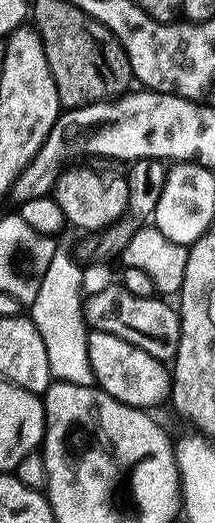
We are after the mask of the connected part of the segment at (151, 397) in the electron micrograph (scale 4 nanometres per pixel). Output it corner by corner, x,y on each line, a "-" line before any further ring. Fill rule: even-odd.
90,330
89,356
96,386
105,391
112,399
118,399
128,407
153,409
171,395
171,371
162,360
151,357
143,349
123,341
123,337
115,337
111,333

